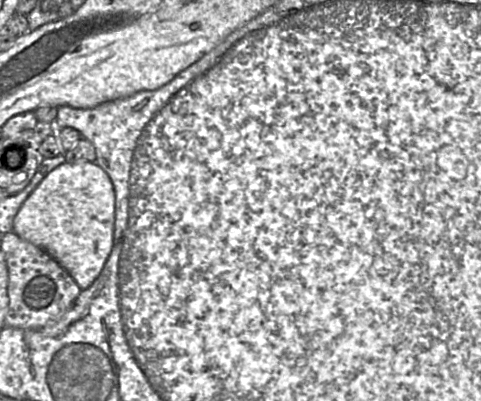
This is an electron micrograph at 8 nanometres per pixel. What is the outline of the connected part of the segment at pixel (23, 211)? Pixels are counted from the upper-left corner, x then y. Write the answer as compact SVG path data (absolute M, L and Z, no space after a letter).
M65 162L52 170L24 201L14 218L13 231L52 256L83 291L92 286L111 254L114 223L115 191L107 173L95 162Z

